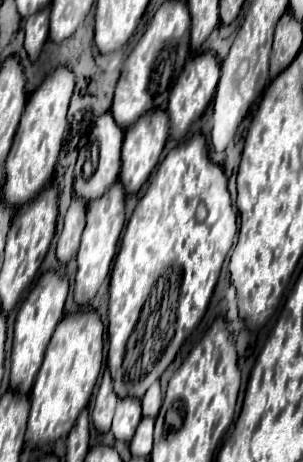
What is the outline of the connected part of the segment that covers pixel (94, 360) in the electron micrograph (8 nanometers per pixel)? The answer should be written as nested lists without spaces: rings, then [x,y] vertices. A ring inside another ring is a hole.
[[[93,308],[65,316],[47,346],[43,366],[31,392],[31,414],[27,438],[31,446],[51,444],[67,438],[77,416],[89,404],[103,362],[103,324]]]

